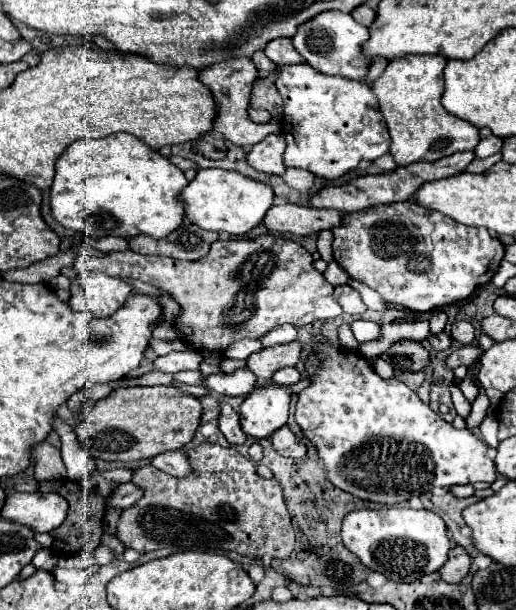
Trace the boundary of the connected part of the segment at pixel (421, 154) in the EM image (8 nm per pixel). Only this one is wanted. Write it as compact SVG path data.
M409 55L409 59L389 63L383 75L371 83L371 91L379 101L381 115L391 135L389 153L401 167L417 161L437 161L457 151L473 151L479 143L479 129L447 113L441 105L441 71L445 63L447 59L441 55Z

